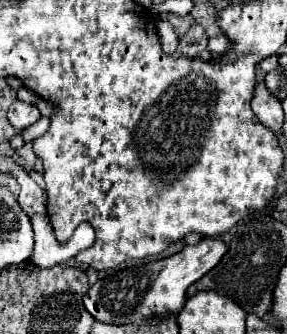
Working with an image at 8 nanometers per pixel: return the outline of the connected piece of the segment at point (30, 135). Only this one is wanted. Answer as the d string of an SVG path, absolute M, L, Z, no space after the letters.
M41 116L39 121L24 129L21 133L25 142L32 142L49 129L50 118Z

